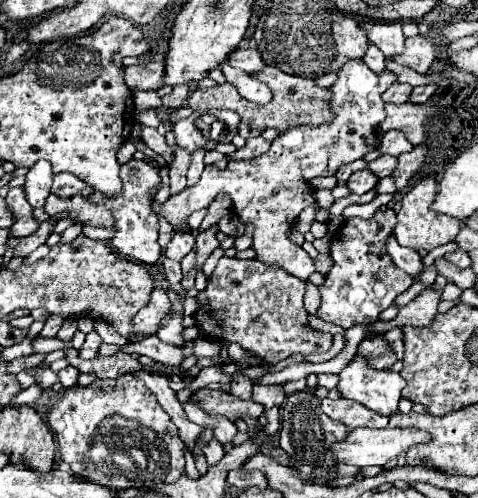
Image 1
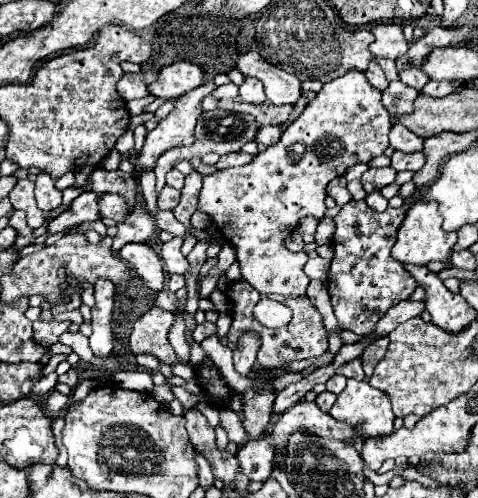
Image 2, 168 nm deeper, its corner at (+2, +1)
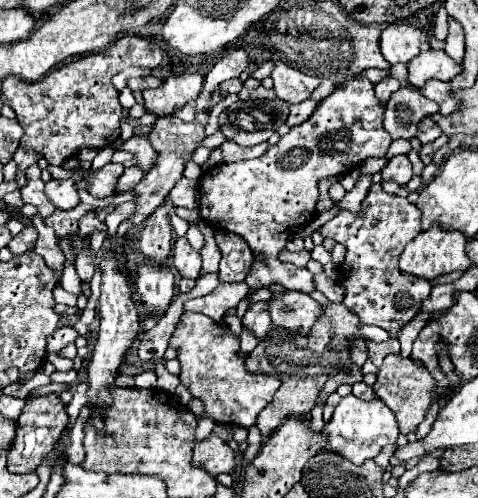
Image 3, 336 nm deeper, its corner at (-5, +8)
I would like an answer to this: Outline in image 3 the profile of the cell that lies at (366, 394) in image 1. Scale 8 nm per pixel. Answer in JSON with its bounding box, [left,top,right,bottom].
[323,394,399,466]

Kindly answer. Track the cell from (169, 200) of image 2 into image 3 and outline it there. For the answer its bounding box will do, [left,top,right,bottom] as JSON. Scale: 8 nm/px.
[139,202,175,266]

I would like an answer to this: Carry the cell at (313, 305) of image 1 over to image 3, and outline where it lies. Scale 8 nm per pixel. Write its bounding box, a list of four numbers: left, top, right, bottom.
[239,326,258,353]

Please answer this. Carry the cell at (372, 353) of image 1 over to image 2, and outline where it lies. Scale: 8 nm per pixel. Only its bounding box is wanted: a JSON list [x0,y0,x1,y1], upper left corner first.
[336,357,366,379]

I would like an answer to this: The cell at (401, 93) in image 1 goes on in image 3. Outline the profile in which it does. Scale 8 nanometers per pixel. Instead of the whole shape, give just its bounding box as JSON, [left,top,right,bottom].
[383,86,439,140]

